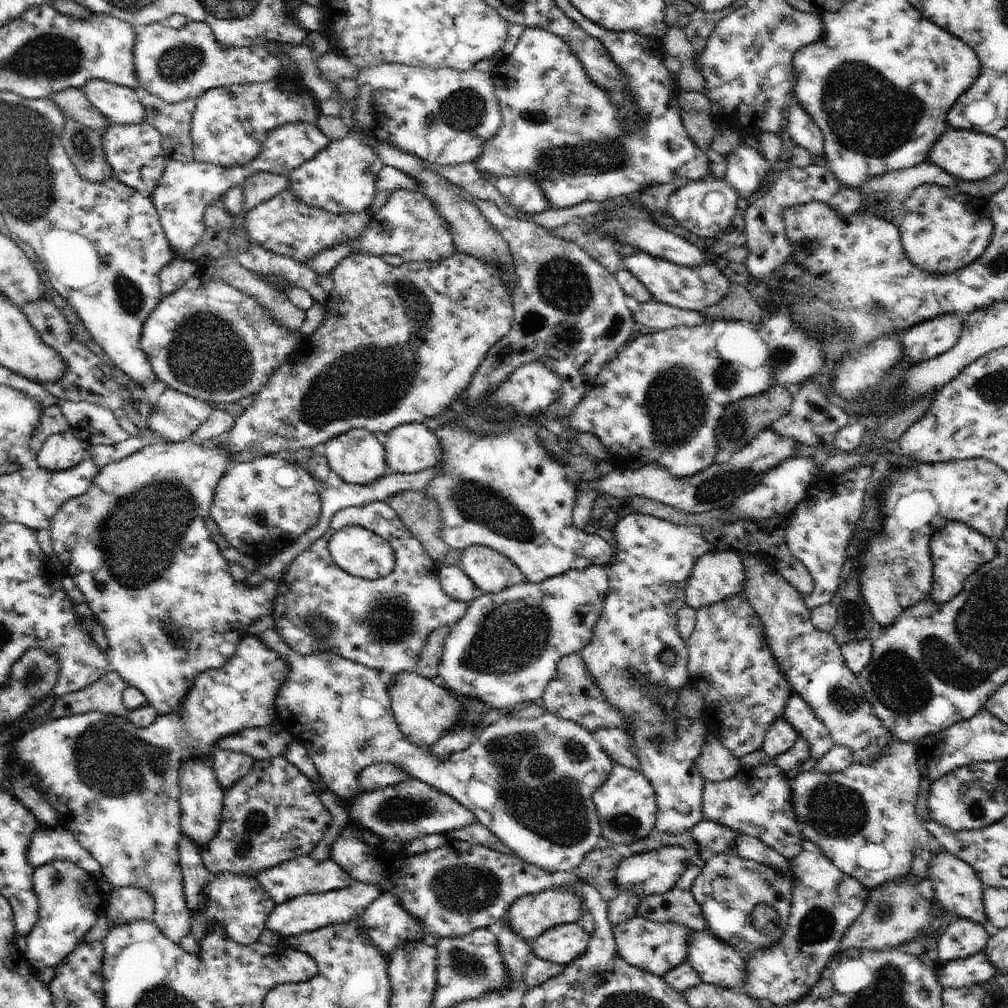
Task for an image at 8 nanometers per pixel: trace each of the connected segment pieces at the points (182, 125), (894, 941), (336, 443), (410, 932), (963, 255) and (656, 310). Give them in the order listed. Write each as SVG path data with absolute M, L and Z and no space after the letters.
M146 94L141 103L145 110L143 120L162 135L166 158L183 163L194 161L191 122L196 101L167 103L156 95Z
M910 876L897 878L896 880L890 881L889 883L884 883L883 885L880 885L879 887L870 890L869 897L866 906L862 911L862 914L860 914L860 916L858 916L858 918L848 927L848 930L845 932L845 935L842 937L840 944L838 944L837 954L844 952L849 948L866 949L869 951L889 951L890 949L895 949L897 946L900 946L900 944L907 944L910 941L916 940L917 934L921 933L924 929L927 929L929 927L931 920L934 917L936 917L935 913L931 910L931 904L934 903L935 900L934 898L932 900L926 899L924 898L924 896L921 896L918 893L915 887L917 887L920 884L920 882L915 886L912 886L910 883L908 884L909 881L906 880L906 878L910 878Z
M366 429L349 430L324 445L326 447L324 456L334 474L333 478L353 485L366 486L377 482L389 473L384 445L378 441L374 433L368 432Z
M382 893L358 920L359 927L367 932L367 939L387 957L406 939L426 937L419 922L390 893Z
M926 183L908 195L900 216L892 221L901 232L906 256L914 266L939 276L950 275L978 260L988 248L993 237L988 204L989 199Z
M652 298L648 302L640 305L640 312L633 315L634 320L642 324L642 326L652 328L656 331L681 326L695 327L708 322L702 312L687 311L658 302Z

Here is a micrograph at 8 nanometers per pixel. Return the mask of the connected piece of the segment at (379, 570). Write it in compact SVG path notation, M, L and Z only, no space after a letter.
M359 524L346 526L346 528L341 528L338 532L332 534L327 547L332 561L340 569L355 577L375 581L388 576L395 567L395 550L391 544L372 530L362 528Z

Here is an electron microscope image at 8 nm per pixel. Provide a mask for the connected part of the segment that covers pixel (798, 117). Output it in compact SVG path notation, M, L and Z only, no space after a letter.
M792 101L790 104L786 130L796 145L812 152L813 155L824 157L823 132L800 103Z

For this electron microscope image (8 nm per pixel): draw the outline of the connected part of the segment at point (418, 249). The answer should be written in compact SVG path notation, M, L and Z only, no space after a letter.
M408 189L395 190L386 199L378 214L373 215L367 232L355 241L346 241L336 248L325 249L307 262L319 275L329 272L345 257L354 251L364 251L367 255L396 254L402 256L404 262L432 261L438 263L457 252L450 225L438 212L434 201L420 191Z

